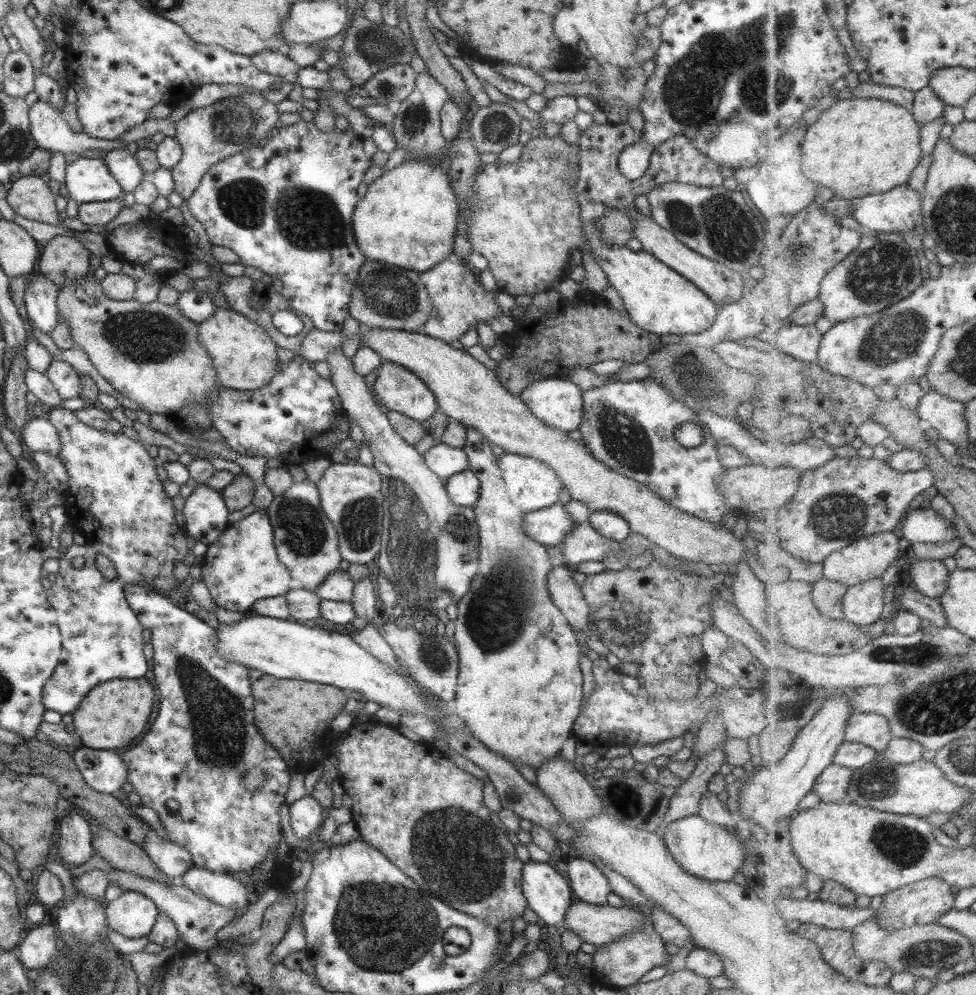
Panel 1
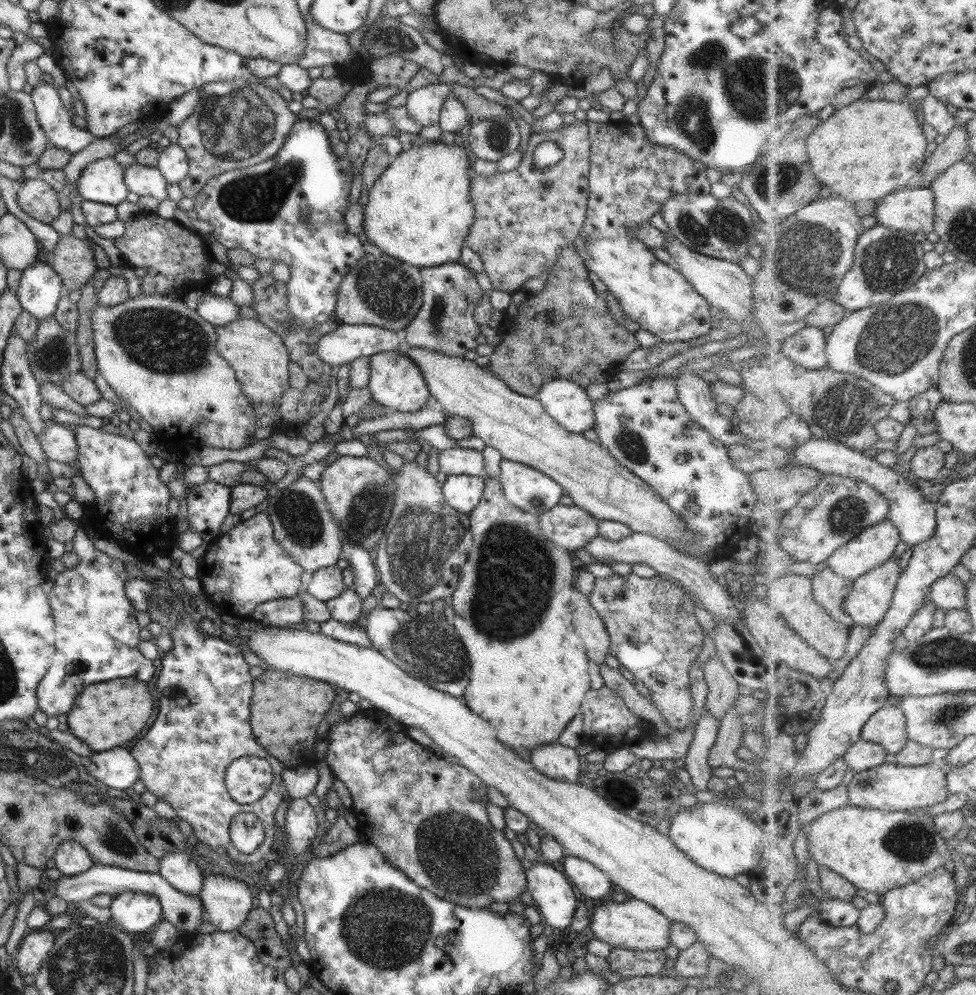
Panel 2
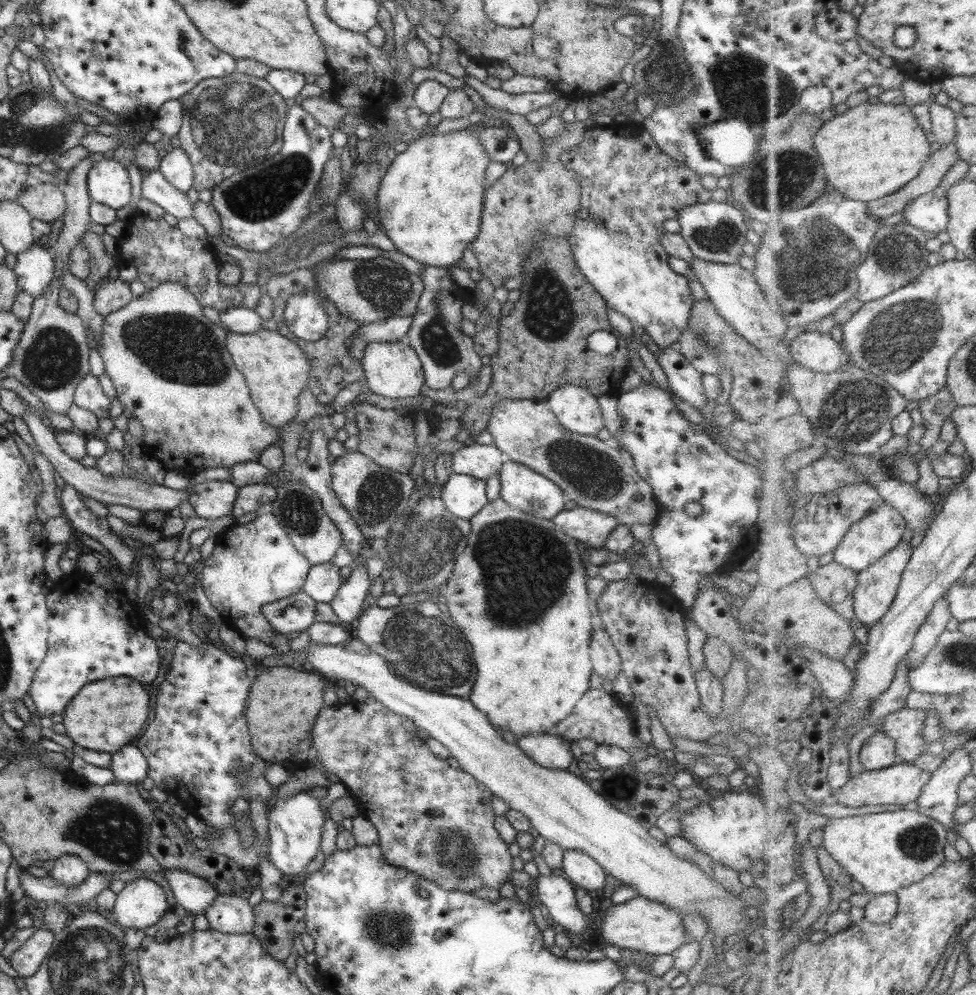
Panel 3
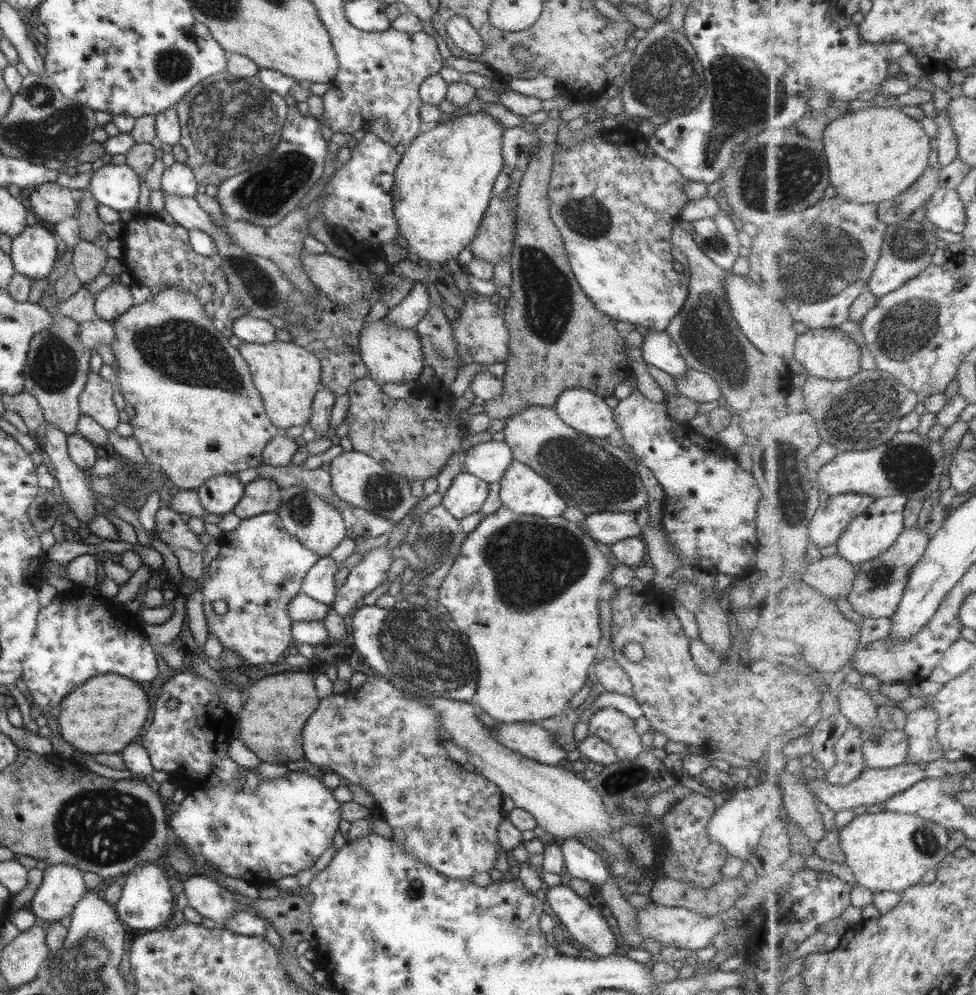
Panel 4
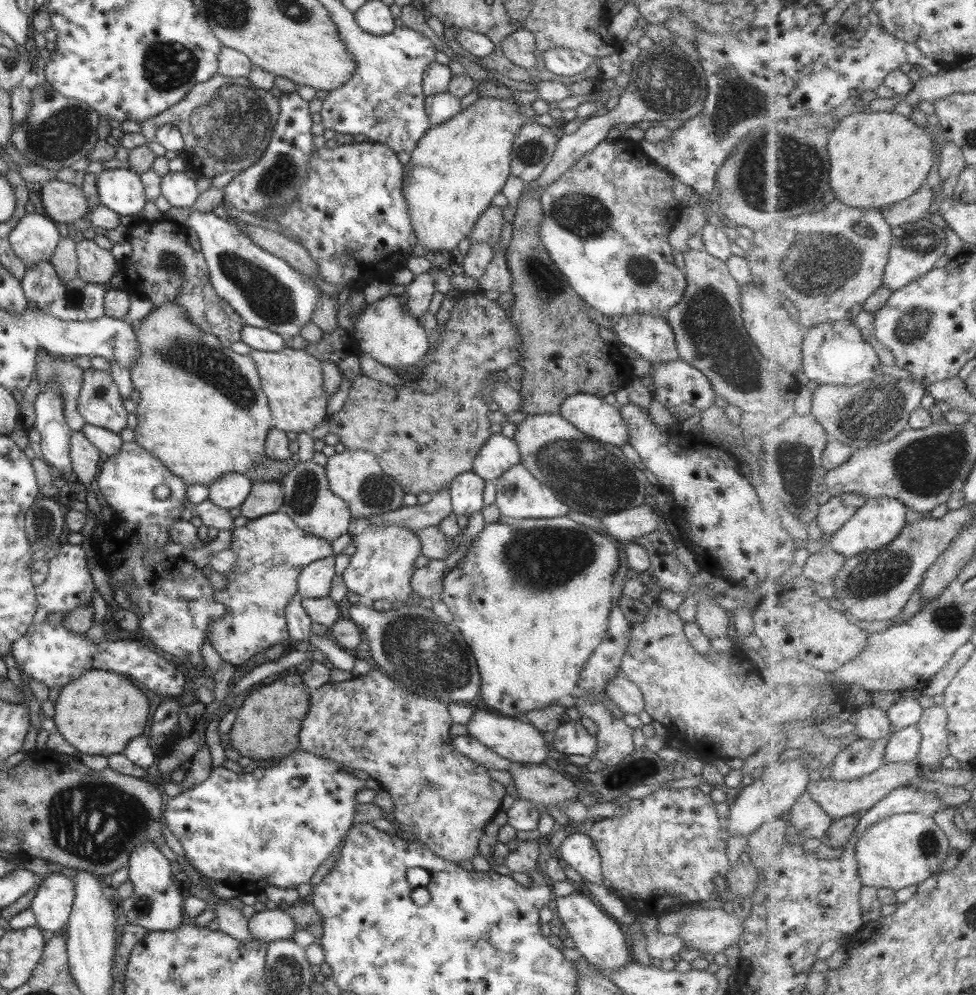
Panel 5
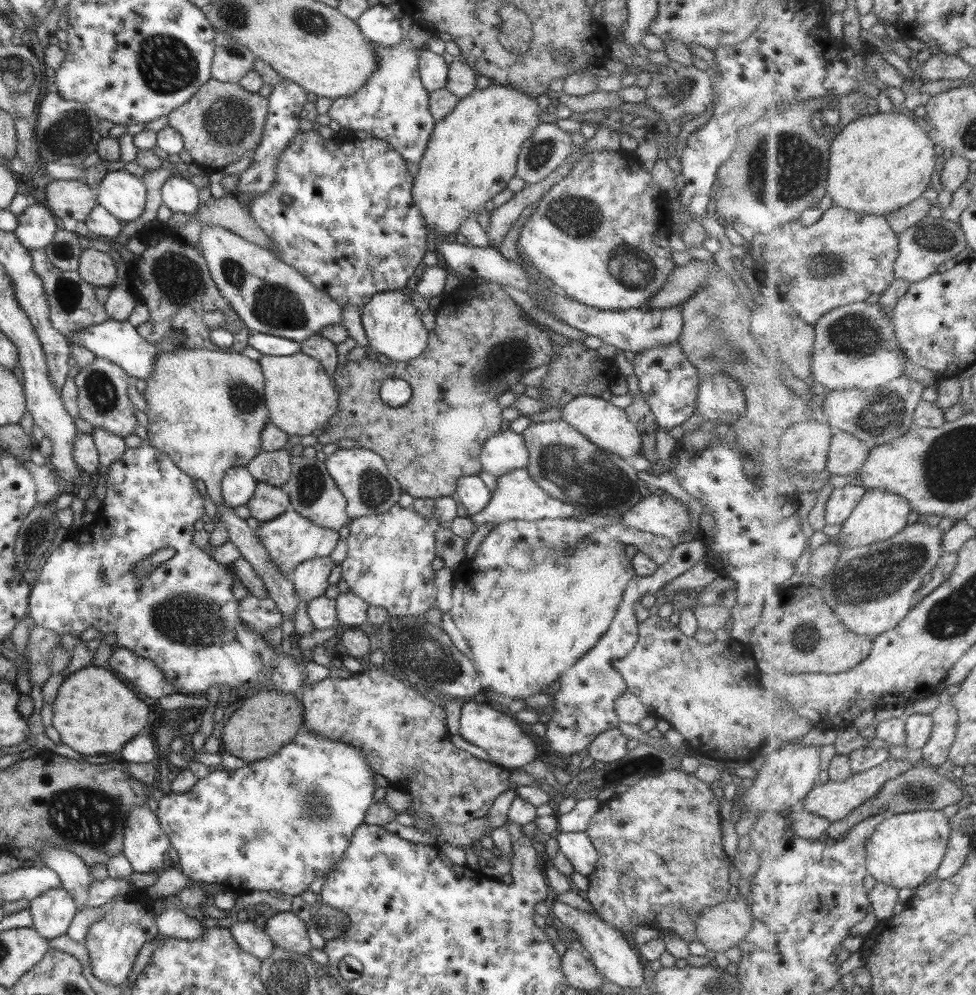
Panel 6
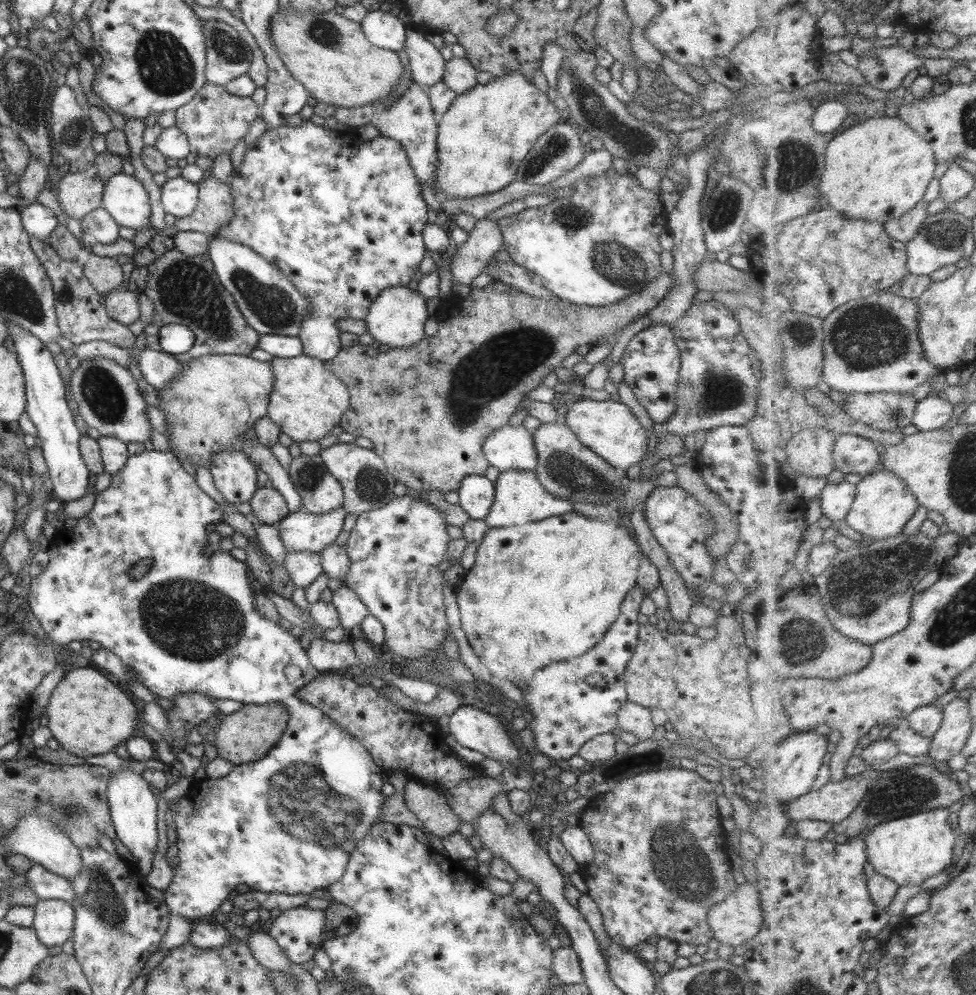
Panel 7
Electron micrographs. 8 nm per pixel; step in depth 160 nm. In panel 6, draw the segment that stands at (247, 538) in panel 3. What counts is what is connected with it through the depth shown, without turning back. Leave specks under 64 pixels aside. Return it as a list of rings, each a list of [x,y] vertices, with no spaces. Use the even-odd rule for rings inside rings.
[[[287,509],[279,516],[259,523],[254,528],[254,535],[259,539],[262,548],[267,550],[269,563],[273,563],[273,567],[279,569],[279,573],[283,577],[288,578],[291,577],[293,569],[299,564],[310,559],[329,557],[335,548],[340,532],[317,526],[299,516],[295,511]],[[245,596],[237,601],[237,619],[253,633],[264,634],[269,629],[281,625],[282,615],[271,598]]]

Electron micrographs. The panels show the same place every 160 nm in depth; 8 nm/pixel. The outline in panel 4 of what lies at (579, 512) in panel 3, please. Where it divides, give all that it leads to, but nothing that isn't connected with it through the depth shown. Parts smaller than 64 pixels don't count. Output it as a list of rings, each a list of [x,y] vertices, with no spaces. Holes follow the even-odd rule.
[[[594,512],[586,514],[581,527],[595,542],[612,545],[618,540],[641,536],[641,528],[634,519],[635,513]]]

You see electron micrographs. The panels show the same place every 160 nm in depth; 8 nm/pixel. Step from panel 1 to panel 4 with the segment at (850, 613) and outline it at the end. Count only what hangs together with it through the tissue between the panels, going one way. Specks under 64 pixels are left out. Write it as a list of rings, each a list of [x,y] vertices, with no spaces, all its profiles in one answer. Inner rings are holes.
[[[919,527],[905,528],[896,543],[877,559],[863,565],[855,565],[855,581],[848,595],[848,601],[855,612],[866,618],[891,618],[900,608],[909,584],[909,576],[919,560],[925,556],[932,535],[921,531]]]

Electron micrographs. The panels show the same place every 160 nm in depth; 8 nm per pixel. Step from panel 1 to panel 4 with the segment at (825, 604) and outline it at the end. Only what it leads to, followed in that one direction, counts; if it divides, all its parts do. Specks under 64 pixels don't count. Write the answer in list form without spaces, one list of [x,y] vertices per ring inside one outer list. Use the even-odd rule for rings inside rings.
[[[837,554],[808,564],[800,580],[831,600],[847,600],[855,574],[855,565]]]

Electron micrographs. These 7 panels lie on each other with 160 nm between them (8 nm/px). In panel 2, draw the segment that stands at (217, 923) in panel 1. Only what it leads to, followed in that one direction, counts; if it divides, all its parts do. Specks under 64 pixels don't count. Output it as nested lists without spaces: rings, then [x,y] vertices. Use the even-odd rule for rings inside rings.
[[[91,865],[85,872],[73,876],[62,875],[55,881],[51,881],[49,895],[57,895],[70,906],[79,900],[89,900],[95,894],[121,894],[123,892],[142,892],[150,894],[160,904],[161,918],[169,922],[177,930],[182,930],[184,935],[199,934],[197,928],[203,919],[204,906],[201,900],[193,895],[178,891],[173,888],[159,873],[137,872],[134,870],[117,868],[109,865]]]

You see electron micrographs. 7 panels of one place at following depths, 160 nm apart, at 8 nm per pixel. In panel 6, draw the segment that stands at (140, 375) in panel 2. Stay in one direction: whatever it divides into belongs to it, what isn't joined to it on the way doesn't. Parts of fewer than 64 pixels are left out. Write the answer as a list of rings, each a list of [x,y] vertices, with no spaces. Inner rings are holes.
[[[175,346],[168,351],[158,351],[157,358],[155,358],[155,364],[153,364],[153,370],[150,370],[149,376],[145,378],[145,389],[142,393],[145,399],[146,409],[144,413],[147,417],[146,434],[147,439],[144,444],[152,446],[161,451],[162,454],[167,456],[169,460],[182,470],[192,480],[201,480],[203,486],[205,486],[206,494],[209,494],[213,500],[214,505],[218,509],[219,507],[229,507],[224,504],[224,500],[220,497],[220,482],[223,478],[224,472],[232,466],[245,466],[256,454],[259,454],[261,448],[261,431],[268,420],[268,410],[265,406],[263,399],[264,391],[264,378],[260,370],[259,364],[255,360],[249,360],[239,352],[229,352],[228,350],[206,349],[206,348],[185,348],[184,346]]]

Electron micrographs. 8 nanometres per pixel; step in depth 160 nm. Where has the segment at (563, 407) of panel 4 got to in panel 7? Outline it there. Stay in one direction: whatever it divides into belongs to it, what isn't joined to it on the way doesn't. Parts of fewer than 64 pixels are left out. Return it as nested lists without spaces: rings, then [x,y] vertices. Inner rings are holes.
[[[614,398],[603,401],[579,399],[568,406],[562,421],[581,444],[590,448],[605,462],[613,465],[613,468],[625,470],[645,456],[645,429],[639,425],[628,407],[619,400]]]

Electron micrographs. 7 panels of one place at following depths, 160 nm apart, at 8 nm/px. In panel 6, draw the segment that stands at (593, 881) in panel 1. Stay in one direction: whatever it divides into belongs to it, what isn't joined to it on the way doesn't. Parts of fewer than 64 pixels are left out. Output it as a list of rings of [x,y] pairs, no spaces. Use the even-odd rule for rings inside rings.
[[[561,832],[555,838],[558,852],[565,856],[577,874],[587,877],[594,872],[598,857],[584,832]]]

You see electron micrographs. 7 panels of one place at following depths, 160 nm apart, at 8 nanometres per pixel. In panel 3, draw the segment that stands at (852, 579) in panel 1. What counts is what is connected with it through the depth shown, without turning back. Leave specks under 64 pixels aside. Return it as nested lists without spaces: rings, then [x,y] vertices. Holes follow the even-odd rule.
[[[885,502],[875,512],[850,528],[843,542],[834,551],[834,561],[859,574],[900,546],[905,530],[907,526],[904,516],[894,506]]]

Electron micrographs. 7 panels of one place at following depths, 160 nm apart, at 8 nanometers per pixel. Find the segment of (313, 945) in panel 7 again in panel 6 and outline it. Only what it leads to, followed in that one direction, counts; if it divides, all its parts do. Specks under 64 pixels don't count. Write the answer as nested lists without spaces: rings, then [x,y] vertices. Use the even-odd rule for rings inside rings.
[[[289,910],[275,913],[263,921],[262,931],[271,939],[274,946],[308,956],[311,945],[304,924]]]

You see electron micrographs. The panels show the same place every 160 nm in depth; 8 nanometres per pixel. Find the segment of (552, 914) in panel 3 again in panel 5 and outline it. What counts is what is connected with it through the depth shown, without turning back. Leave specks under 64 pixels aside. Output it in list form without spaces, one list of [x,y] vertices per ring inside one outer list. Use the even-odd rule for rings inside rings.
[[[575,892],[556,897],[550,902],[553,913],[569,933],[574,948],[581,952],[581,958],[591,967],[610,973],[631,961],[627,934],[621,932],[621,925],[609,916],[591,897]]]

